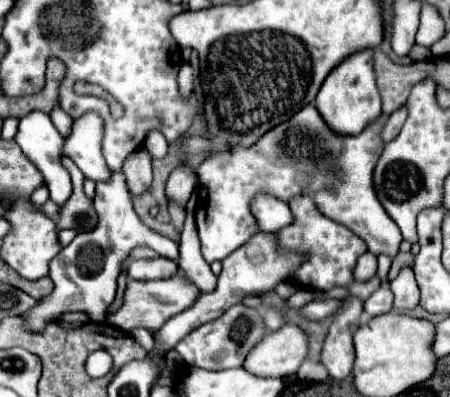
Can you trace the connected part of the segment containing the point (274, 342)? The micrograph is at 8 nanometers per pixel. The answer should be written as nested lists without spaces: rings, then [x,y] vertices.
[[[292,324],[264,336],[246,356],[244,370],[260,378],[280,378],[294,374],[308,350],[306,334]]]

